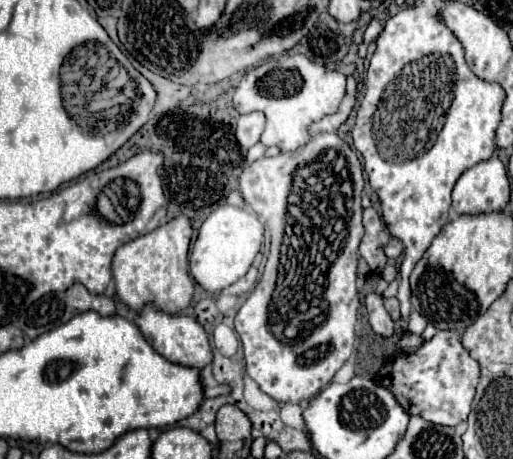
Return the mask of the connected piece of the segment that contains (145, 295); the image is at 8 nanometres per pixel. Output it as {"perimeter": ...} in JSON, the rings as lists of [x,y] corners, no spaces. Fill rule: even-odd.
{"perimeter":[[[178,215],[172,221],[156,227],[154,231],[140,235],[118,247],[112,259],[112,275],[116,281],[118,297],[134,311],[142,309],[146,301],[154,301],[168,313],[180,313],[188,307],[194,281],[188,273],[188,247],[192,237],[192,223],[186,215]]]}

